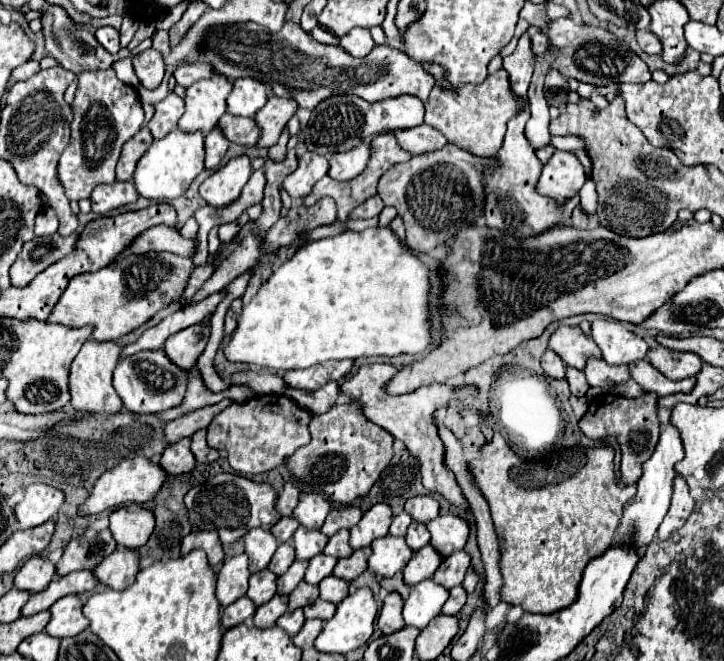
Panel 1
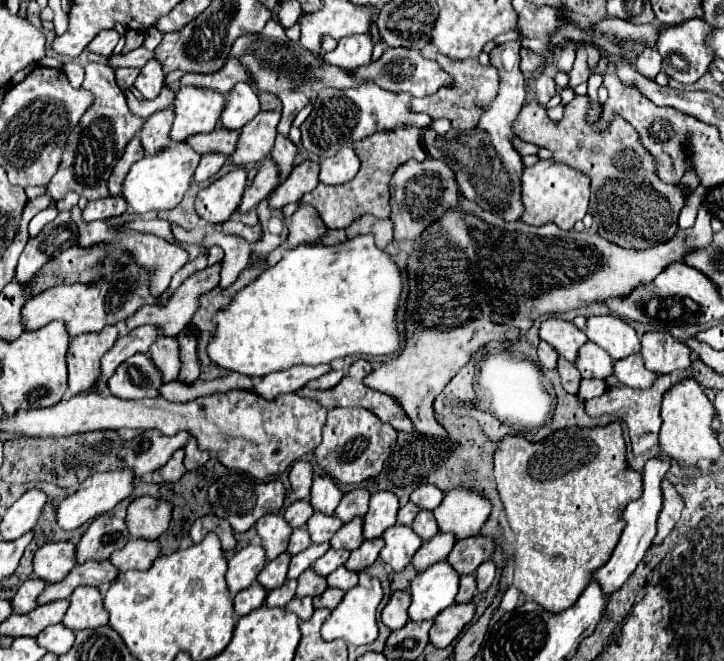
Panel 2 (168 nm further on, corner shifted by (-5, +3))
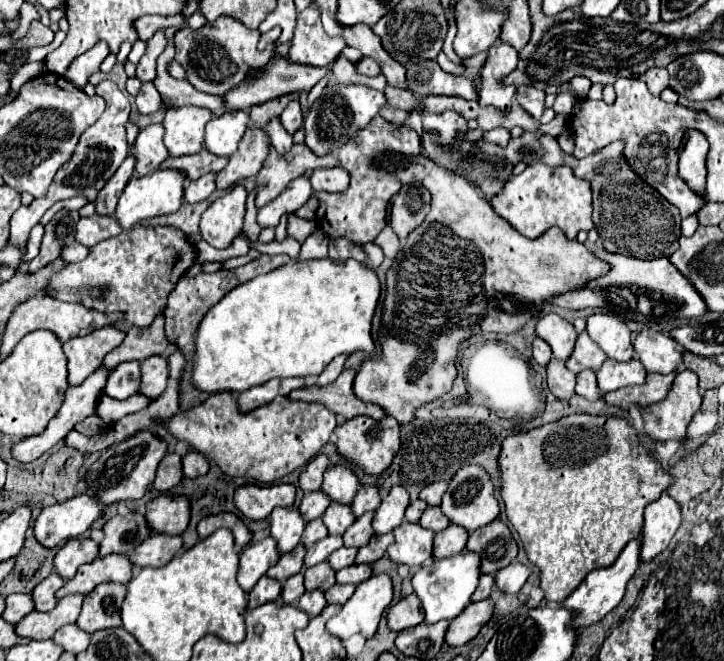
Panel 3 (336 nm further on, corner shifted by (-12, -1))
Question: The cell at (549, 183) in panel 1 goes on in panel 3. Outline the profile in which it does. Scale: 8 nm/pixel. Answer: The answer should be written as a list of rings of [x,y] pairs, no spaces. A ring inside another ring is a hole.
[[[536,163],[526,167],[518,177],[510,177],[502,191],[488,199],[492,209],[506,219],[518,233],[528,239],[536,239],[546,233],[550,227],[558,227],[564,231],[566,239],[576,239],[578,231],[592,229],[592,191],[588,183],[576,179],[570,167],[548,167],[544,163]]]

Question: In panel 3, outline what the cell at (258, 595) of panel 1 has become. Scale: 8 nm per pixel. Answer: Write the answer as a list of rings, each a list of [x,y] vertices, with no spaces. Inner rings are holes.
[[[300,543],[294,551],[284,553],[280,557],[280,561],[268,569],[266,575],[272,577],[272,579],[278,579],[280,583],[284,583],[290,575],[300,573],[300,569],[304,567],[304,555],[306,555],[306,547]]]

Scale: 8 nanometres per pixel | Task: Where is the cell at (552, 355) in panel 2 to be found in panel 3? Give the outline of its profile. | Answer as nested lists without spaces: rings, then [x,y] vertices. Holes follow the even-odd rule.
[[[536,337],[532,343],[532,357],[538,365],[546,365],[548,359],[552,357],[552,349],[548,347],[548,343],[544,343],[544,339]]]

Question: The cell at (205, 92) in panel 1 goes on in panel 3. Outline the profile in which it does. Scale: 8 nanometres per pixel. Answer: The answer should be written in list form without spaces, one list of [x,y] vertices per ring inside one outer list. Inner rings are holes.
[[[172,107],[166,111],[164,127],[164,145],[170,157],[194,155],[202,147],[204,125],[212,117],[202,107]]]

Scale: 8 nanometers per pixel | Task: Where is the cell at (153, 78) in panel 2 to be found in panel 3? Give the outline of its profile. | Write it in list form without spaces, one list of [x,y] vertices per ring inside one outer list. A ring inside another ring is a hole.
[[[142,83],[140,93],[136,95],[138,113],[142,113],[142,115],[156,113],[156,111],[160,109],[160,103],[162,103],[162,97],[160,97],[160,93],[156,91],[154,83]]]

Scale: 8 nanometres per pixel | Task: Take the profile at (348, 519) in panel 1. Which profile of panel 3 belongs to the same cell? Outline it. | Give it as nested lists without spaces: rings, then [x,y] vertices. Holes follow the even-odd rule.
[[[364,485],[364,487],[358,489],[358,493],[356,493],[354,501],[352,501],[352,513],[354,513],[356,517],[360,517],[360,515],[364,515],[366,511],[378,509],[380,501],[382,501],[382,499],[380,499],[380,493],[378,493],[378,487],[374,487],[374,485]]]

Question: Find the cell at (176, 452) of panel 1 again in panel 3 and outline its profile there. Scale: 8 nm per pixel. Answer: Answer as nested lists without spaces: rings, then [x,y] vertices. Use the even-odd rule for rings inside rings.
[[[170,453],[166,455],[162,461],[160,461],[160,467],[156,471],[156,479],[152,483],[152,487],[160,493],[166,493],[170,491],[172,487],[176,487],[180,481],[182,481],[182,457],[176,455],[176,453]]]

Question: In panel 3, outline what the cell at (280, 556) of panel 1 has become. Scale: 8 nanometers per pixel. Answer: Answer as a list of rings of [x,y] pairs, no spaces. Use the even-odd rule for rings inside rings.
[[[320,517],[314,519],[314,521],[308,521],[306,529],[304,529],[304,535],[302,535],[302,545],[310,547],[312,543],[324,539],[326,535],[328,535],[328,531],[326,531],[326,527],[324,527],[324,523],[322,523]]]

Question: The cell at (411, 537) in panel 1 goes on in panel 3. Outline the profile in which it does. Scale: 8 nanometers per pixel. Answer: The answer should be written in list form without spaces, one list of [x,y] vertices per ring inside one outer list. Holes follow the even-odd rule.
[[[426,507],[426,511],[424,511],[424,515],[422,515],[422,519],[420,519],[420,525],[422,527],[426,527],[426,529],[432,529],[432,531],[442,531],[444,527],[448,527],[448,519],[446,519],[446,515],[442,513],[442,509],[440,507]]]

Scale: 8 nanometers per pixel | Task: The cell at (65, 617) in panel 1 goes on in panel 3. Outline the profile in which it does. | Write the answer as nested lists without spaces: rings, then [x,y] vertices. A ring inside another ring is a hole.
[[[100,583],[84,597],[82,613],[78,617],[78,627],[94,633],[100,629],[120,627],[120,607],[126,599],[126,585],[122,583]]]

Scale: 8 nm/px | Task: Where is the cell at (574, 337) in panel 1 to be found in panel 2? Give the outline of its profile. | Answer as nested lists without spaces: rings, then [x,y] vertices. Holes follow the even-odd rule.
[[[545,319],[541,323],[539,337],[551,347],[555,347],[555,351],[571,363],[575,363],[579,347],[583,347],[589,341],[587,335],[575,327],[575,323],[563,319]]]

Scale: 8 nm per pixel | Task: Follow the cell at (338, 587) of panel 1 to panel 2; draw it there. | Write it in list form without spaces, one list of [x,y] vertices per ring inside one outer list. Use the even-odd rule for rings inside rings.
[[[339,567],[337,571],[333,571],[329,577],[327,577],[327,585],[329,587],[337,587],[341,591],[349,591],[351,587],[357,585],[357,573],[355,571],[349,571],[345,567]]]

